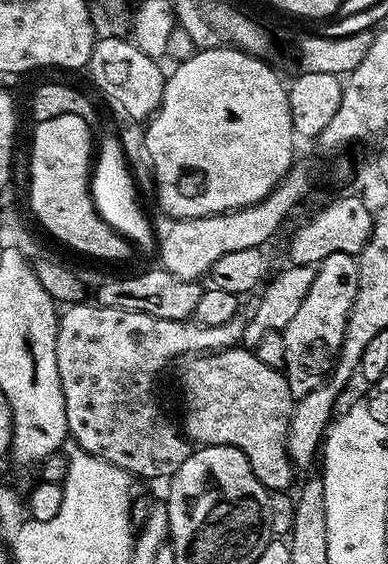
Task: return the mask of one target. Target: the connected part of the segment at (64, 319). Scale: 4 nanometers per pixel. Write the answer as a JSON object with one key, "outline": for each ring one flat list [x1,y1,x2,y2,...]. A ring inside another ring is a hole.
{"outline":[[73,303,66,309,69,310,60,314,57,323,55,359,59,363,59,383,63,387,67,407,69,437,77,440,83,451,122,468,134,478,172,477,179,467,183,467,183,463,187,463,191,442,179,428,178,422,176,425,165,414,157,398,157,384,172,361,180,362,190,355,234,348,241,340,246,318,238,315,227,319,227,323,219,323,219,327,207,327,192,319,155,319,155,315,147,315,143,311,127,311,96,303]]}

